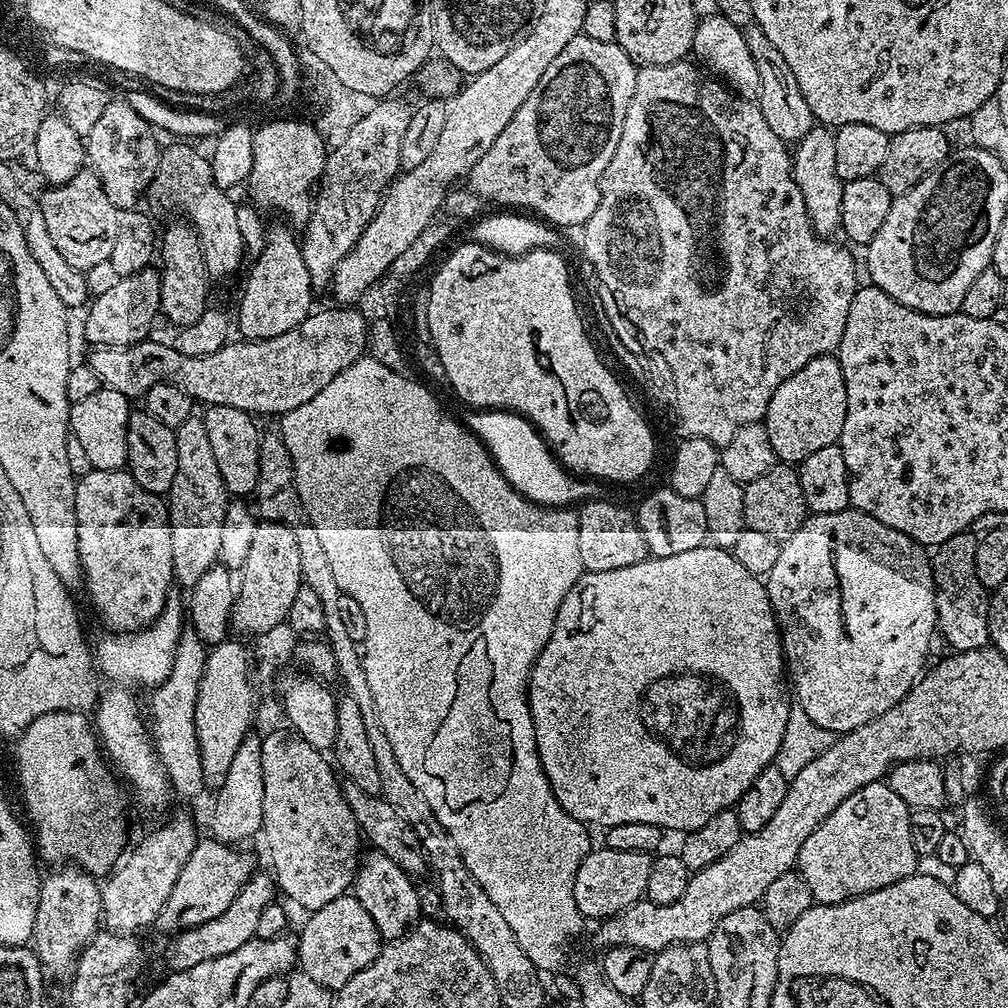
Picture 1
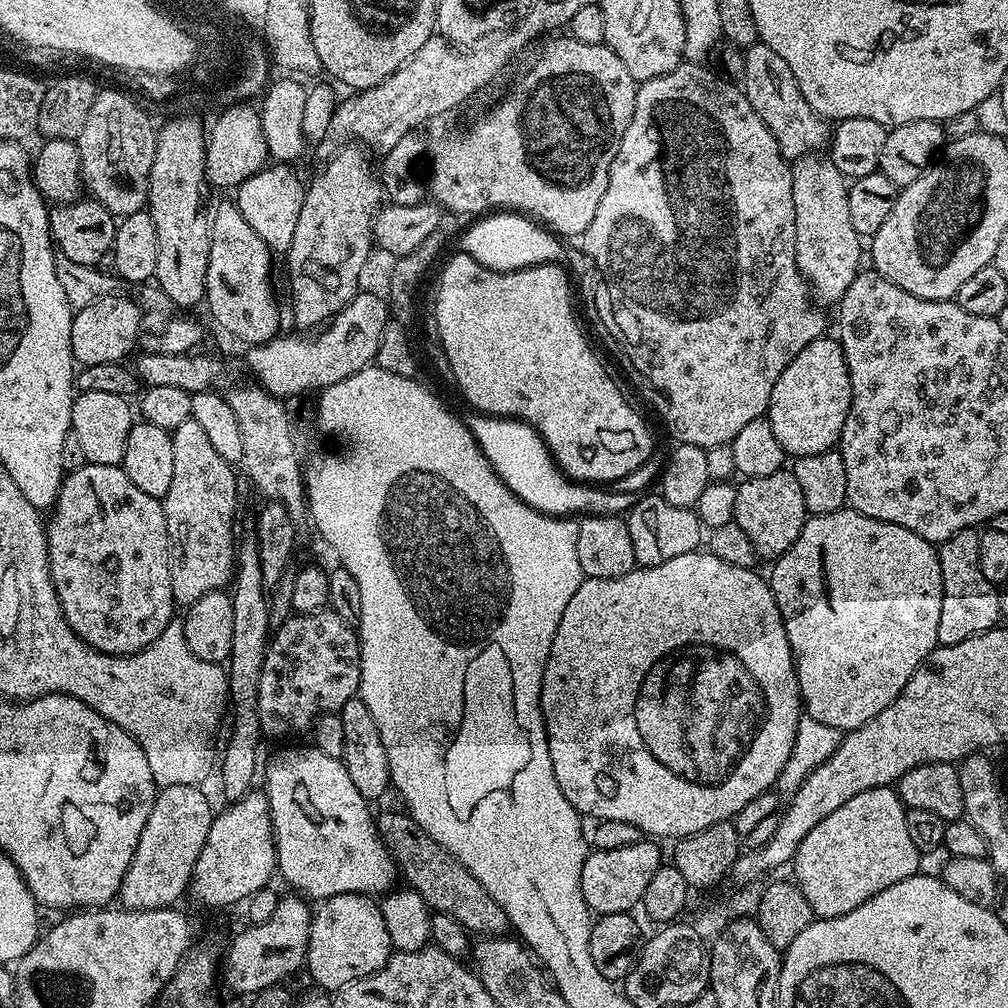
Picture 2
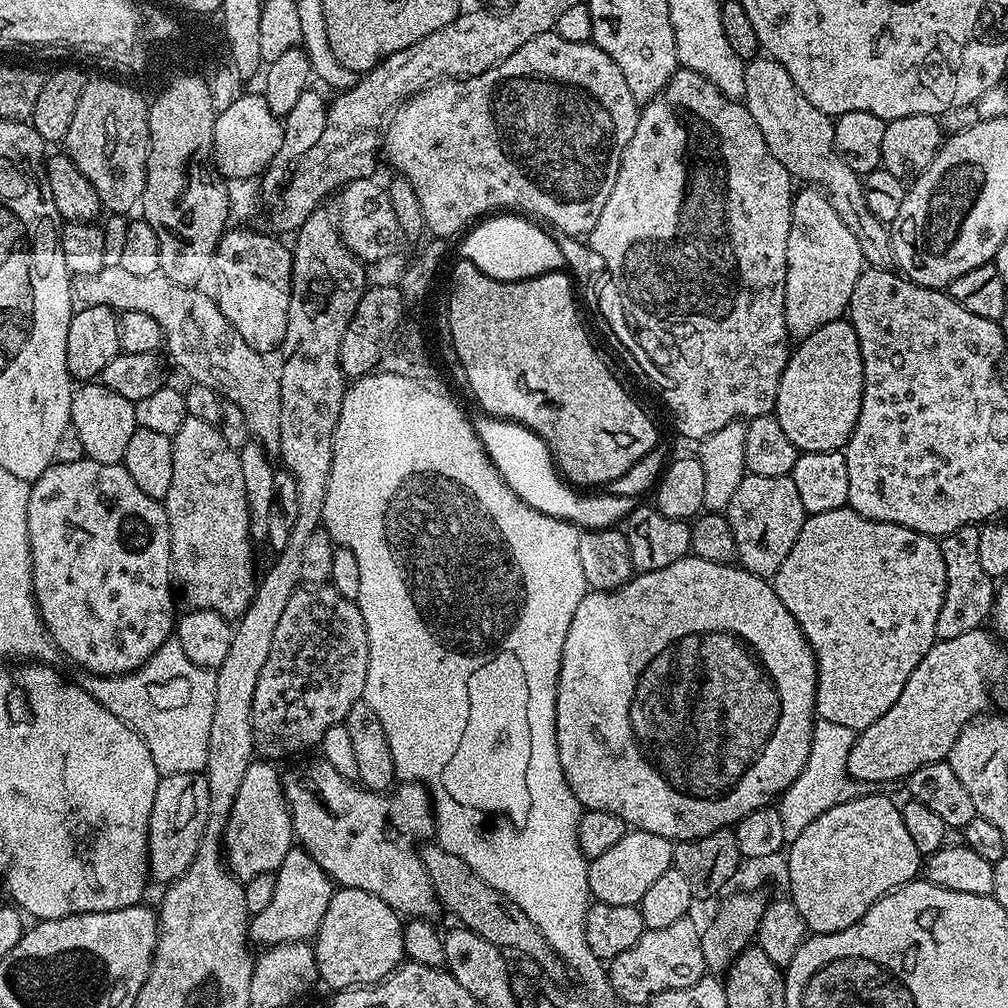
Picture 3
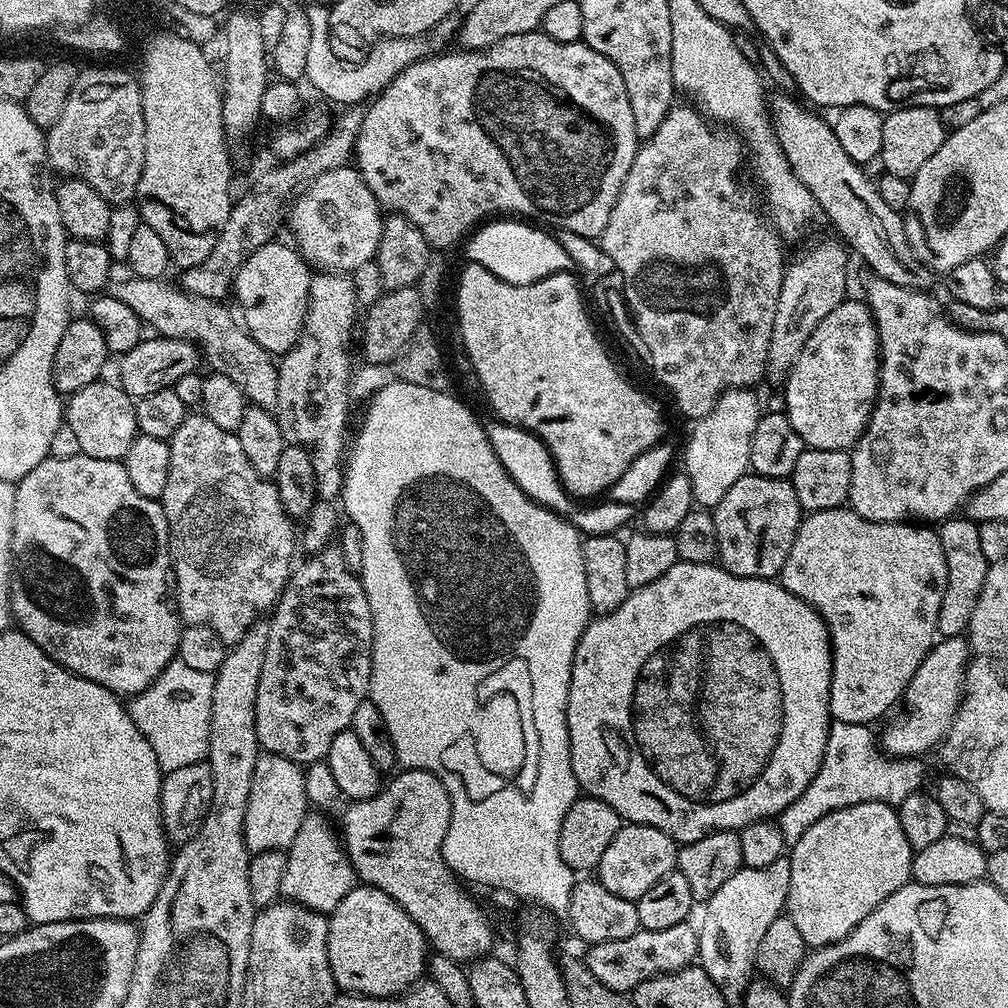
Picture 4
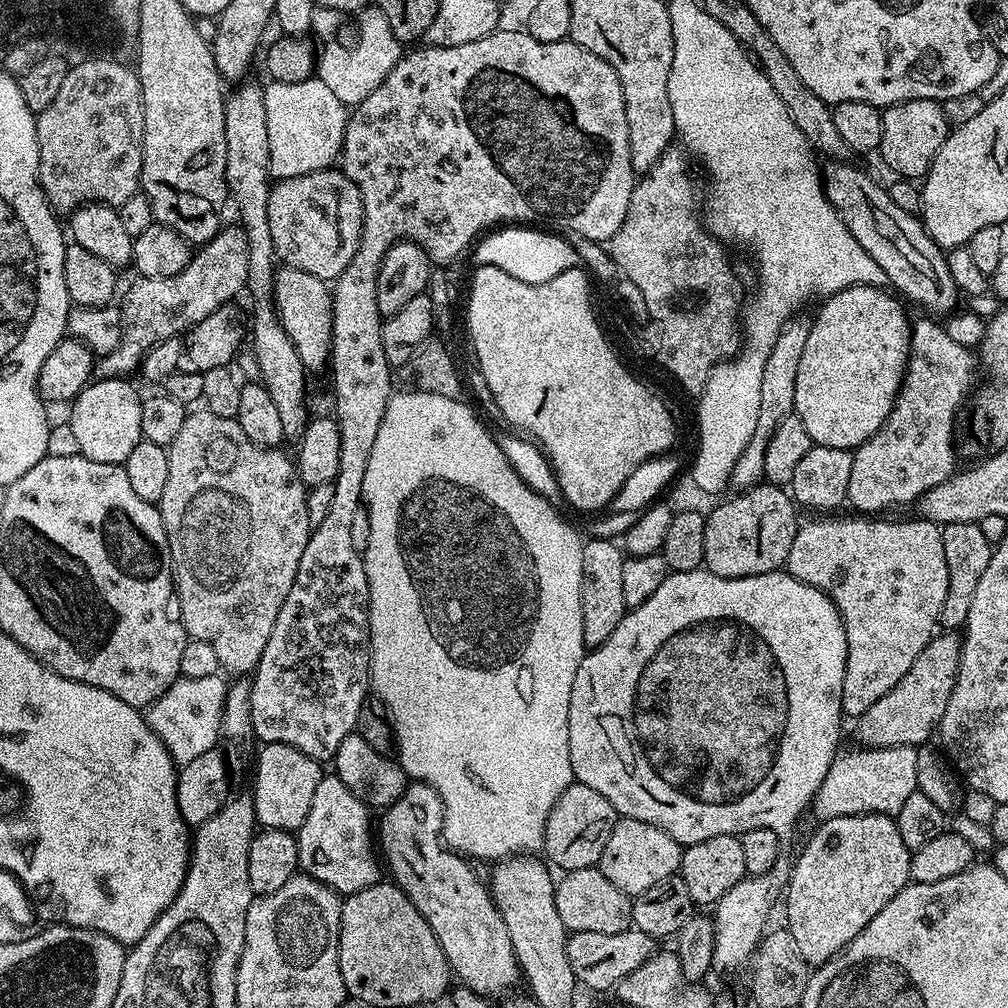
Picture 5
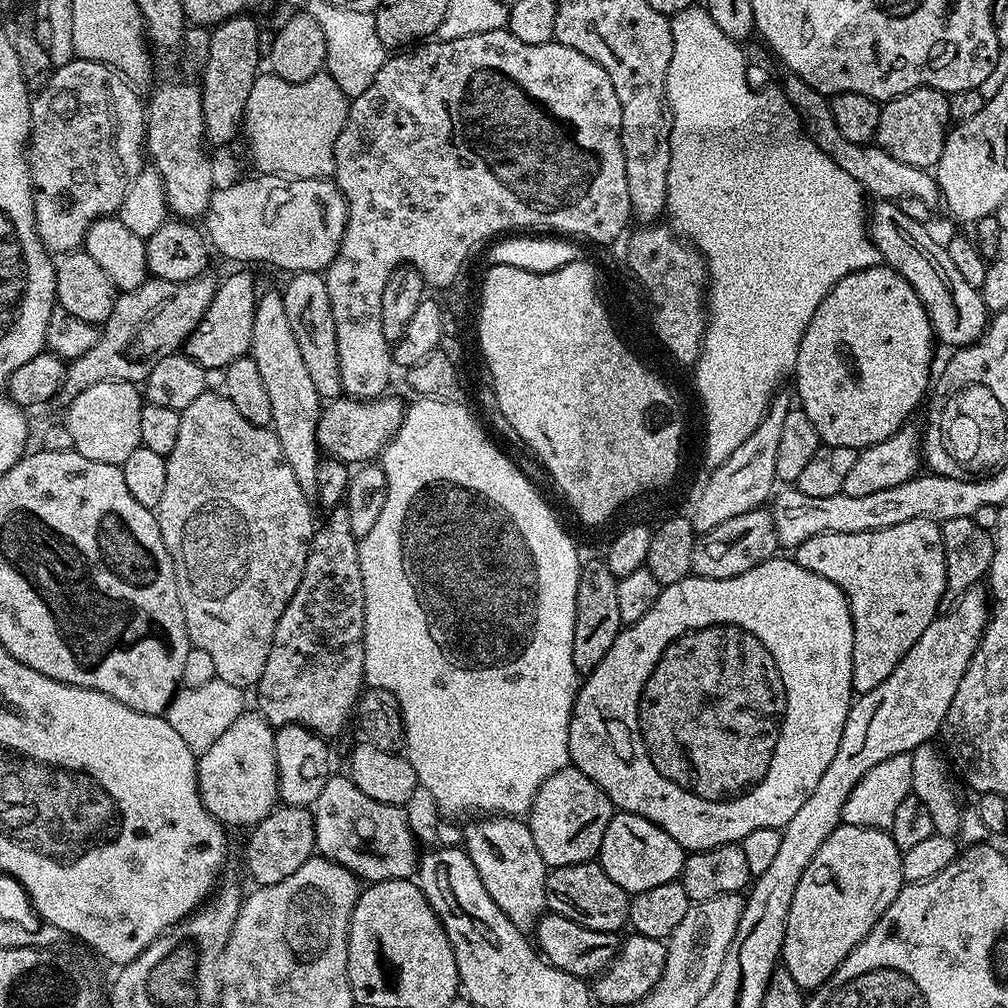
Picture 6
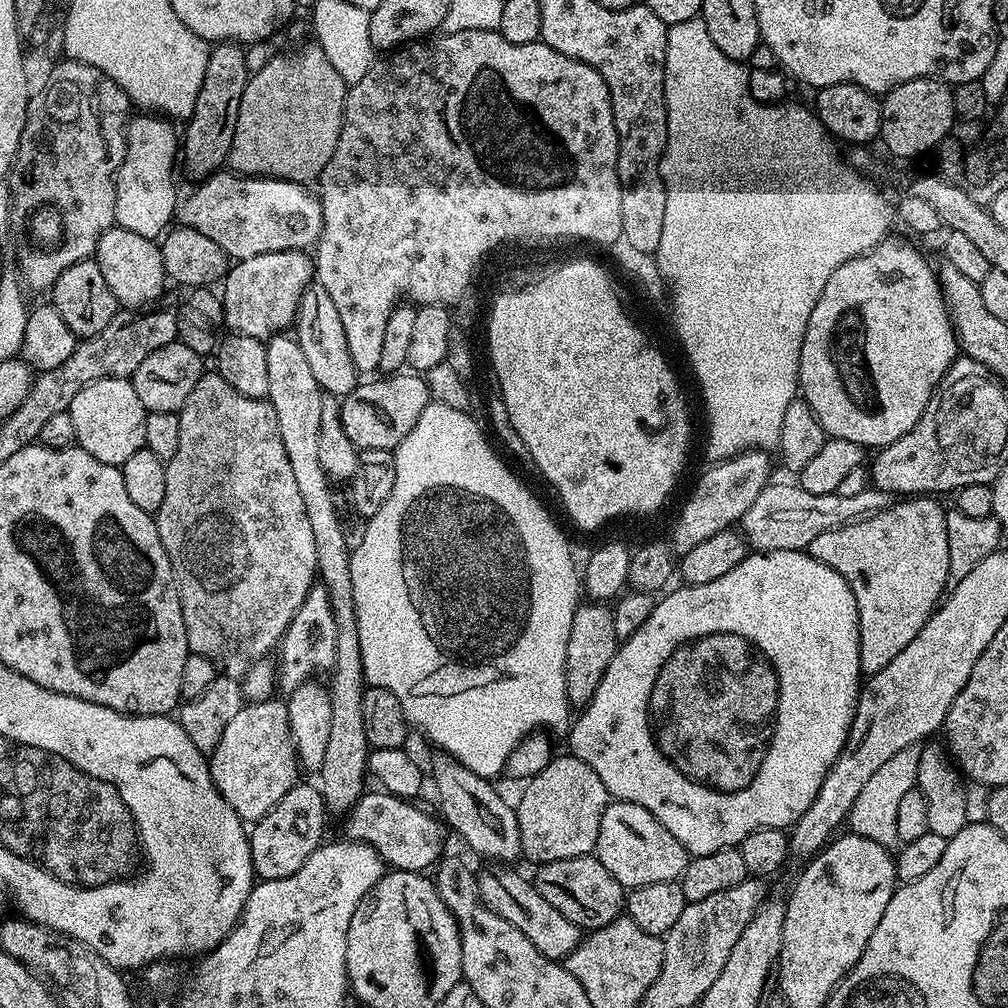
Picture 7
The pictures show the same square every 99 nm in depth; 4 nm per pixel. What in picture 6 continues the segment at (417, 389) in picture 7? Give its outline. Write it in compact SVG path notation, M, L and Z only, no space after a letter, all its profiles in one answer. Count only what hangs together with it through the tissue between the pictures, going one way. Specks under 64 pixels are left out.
M341 394L337 400L327 401L321 407L316 431L321 453L349 466L375 461L392 441L406 415L406 404L392 395L378 396L375 400L357 400Z

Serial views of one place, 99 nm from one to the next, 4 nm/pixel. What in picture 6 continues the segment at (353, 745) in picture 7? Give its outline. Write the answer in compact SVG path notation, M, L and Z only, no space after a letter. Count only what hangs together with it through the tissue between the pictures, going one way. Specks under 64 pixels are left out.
M261 291L257 295L250 355L262 373L262 383L266 386L266 395L270 398L272 411L270 427L276 433L278 442L282 442L282 454L290 470L294 470L298 486L302 486L308 497L315 497L318 493L318 466L322 459L316 441L322 401L318 390L314 390L314 382L302 362L298 338L294 338L294 330L290 330L290 318L286 318L284 298L279 291Z

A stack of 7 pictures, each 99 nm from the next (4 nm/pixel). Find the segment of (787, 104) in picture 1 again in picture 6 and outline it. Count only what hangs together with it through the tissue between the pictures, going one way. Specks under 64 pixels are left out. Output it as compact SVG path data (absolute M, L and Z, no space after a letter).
M876 200L873 205L873 208L871 205L868 216L868 226L874 246L880 252L880 259L887 267L900 272L902 278L906 278L906 282L910 282L910 286L914 286L914 294L918 294L932 323L935 339L939 343L941 340L942 343L949 344L949 349L952 350L964 348L968 344L973 344L975 340L979 340L980 335L987 330L990 319L988 307L980 297L980 289L970 286L970 282L966 282L966 278L962 278L962 274L955 268L954 261L950 258L947 247L941 241L939 244L927 232L929 229L925 225L914 222L914 218L902 214L899 203L891 200Z

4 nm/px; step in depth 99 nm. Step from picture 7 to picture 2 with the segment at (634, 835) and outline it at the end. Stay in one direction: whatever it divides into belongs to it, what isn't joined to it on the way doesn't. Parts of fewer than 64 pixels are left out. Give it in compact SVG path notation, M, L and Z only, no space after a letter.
M642 838L630 846L622 846L622 850L589 851L582 866L582 898L586 898L586 906L592 913L600 916L631 913L632 907L643 901L646 885L662 863L660 848L656 844L659 843L655 839Z

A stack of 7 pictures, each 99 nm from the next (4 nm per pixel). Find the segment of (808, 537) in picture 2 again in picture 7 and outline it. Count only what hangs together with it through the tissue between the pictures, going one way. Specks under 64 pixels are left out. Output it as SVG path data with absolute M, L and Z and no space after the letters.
M925 494L891 503L873 516L818 534L806 549L809 556L842 574L846 586L850 586L854 594L860 623L860 671L865 677L886 670L886 666L918 638L918 630L926 626L949 587L950 542L946 542L946 508L934 500L937 499Z

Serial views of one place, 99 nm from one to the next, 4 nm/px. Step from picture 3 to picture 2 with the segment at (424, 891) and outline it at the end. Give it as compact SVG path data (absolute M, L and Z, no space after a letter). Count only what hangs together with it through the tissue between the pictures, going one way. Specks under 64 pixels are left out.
M315 746L288 748L269 762L268 769L265 772L263 769L262 780L263 776L262 791L270 806L278 876L292 887L289 889L309 901L323 902L338 894L384 894L397 883L397 865L379 836L374 812L368 809L371 808L369 801L354 790L354 782L350 782L350 774L346 774L343 759L330 758L330 754L322 754Z

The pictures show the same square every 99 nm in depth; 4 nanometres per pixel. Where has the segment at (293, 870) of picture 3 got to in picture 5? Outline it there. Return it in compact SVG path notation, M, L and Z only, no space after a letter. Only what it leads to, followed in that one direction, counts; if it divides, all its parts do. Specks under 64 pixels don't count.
M334 774L321 775L306 821L296 832L299 869L330 886L341 897L353 896L366 886L381 883L382 864L374 847L374 816L372 820L371 815L368 805L346 790L346 782Z

